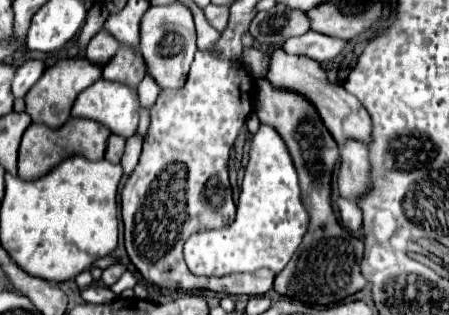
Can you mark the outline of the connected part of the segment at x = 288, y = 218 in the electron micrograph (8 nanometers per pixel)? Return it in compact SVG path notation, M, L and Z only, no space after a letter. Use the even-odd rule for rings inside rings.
M261 125L251 139L235 221L221 229L191 235L185 243L185 261L195 275L219 277L227 273L253 273L263 267L279 273L301 245L305 231L305 221L295 221L295 165L289 149L273 127Z

